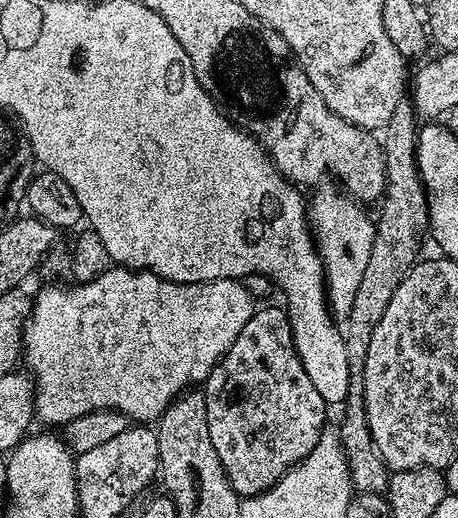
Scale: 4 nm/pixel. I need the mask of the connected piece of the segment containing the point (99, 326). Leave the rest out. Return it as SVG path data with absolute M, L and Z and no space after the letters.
M118 264L101 272L101 276L97 276L91 282L80 282L71 287L72 290L66 290L69 288L63 284L44 285L44 290L39 295L34 295L27 327L23 329L21 358L25 366L27 362L26 369L35 384L35 412L40 423L43 421L62 424L94 410L116 410L135 424L158 423L160 416L171 407L180 394L206 383L213 368L229 352L233 340L237 340L237 332L241 332L241 328L249 324L257 309L256 299L251 298L249 292L245 292L242 281L233 278L218 278L212 282L170 282L149 270L129 270L126 266Z

